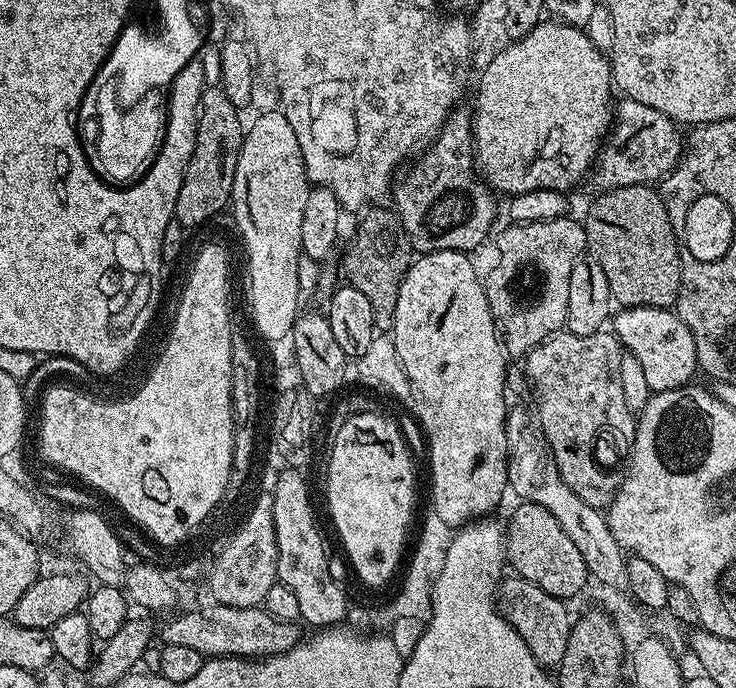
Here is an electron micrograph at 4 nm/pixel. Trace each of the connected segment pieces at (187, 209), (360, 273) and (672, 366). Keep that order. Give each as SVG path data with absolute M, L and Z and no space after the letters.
M205 87L200 99L200 121L196 127L194 154L184 175L174 217L185 230L196 230L198 220L202 222L204 216L220 207L225 198L232 196L234 170L238 166L238 154L246 131L245 125L240 125L240 116L230 98L226 98L223 88Z
M384 206L369 207L359 217L360 225L344 252L344 276L354 290L369 300L374 309L377 333L388 334L392 331L394 310L398 310L398 290L402 286L402 278L406 278L406 270L412 265L414 249L400 217L391 207L380 207Z
M625 308L611 317L610 328L626 352L638 358L652 394L685 387L692 375L697 375L694 334L675 311L667 308Z

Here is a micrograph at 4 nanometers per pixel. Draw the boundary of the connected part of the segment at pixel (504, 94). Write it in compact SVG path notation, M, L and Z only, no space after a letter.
M555 18L545 19L538 23L529 33L520 40L505 43L506 46L489 62L480 76L480 85L476 88L476 116L472 121L472 142L474 155L478 165L479 175L485 184L497 193L505 192L505 197L511 198L529 192L530 190L554 190L555 192L567 193L584 175L589 175L594 161L605 143L614 119L614 85L612 82L612 66L609 57L590 42L587 31L581 30L575 24L562 24Z

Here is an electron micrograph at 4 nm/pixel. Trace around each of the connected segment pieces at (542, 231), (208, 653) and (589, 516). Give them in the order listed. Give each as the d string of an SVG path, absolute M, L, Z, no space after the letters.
M559 216L557 220L546 222L526 222L525 224L512 222L496 240L496 248L500 253L497 254L488 276L486 272L484 289L488 292L496 331L509 357L523 357L532 348L537 348L543 340L556 335L568 323L570 270L574 270L574 262L581 259L588 242L583 223L579 219L572 219L568 216Z
M208 602L205 608L184 612L164 625L159 625L158 640L161 645L187 646L198 650L205 658L238 656L241 658L263 658L288 652L301 643L299 627L290 622L276 620L262 606L235 608L225 604Z
M512 406L508 409L508 417L506 418L508 488L511 491L516 491L520 495L521 501L542 506L546 510L550 510L550 514L554 514L554 518L558 518L558 526L562 526L562 530L566 530L566 534L574 541L574 546L578 546L578 551L581 552L588 567L588 575L595 583L597 580L598 583L605 584L608 588L623 589L628 582L626 578L628 556L614 538L608 525L607 515L601 509L591 508L586 502L582 502L582 498L578 498L578 494L574 494L574 490L570 490L570 486L566 486L566 482L562 482L562 474L558 474L558 466L554 462L554 454L550 450L546 434L541 430L540 421L534 415L533 409L528 408Z

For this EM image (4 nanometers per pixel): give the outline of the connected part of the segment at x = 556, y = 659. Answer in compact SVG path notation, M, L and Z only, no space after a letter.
M512 574L501 583L498 589L498 608L505 618L522 634L522 642L530 646L530 654L545 670L555 669L562 662L562 654L566 654L566 642L570 642L573 617L568 617L569 605L557 596L546 594L534 582Z

